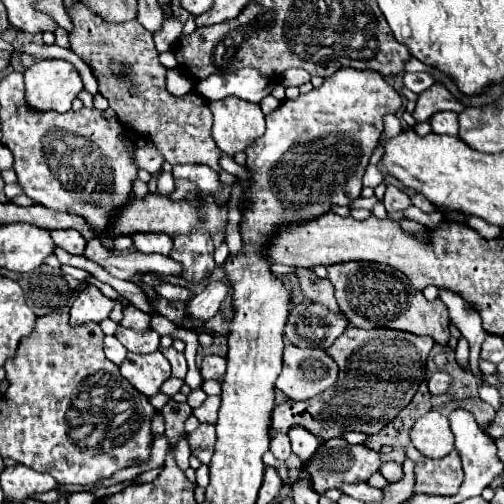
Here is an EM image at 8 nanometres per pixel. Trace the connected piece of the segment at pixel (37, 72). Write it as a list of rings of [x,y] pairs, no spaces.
[[[45,59],[25,71],[25,89],[25,97],[33,109],[65,113],[83,91],[83,81],[73,63],[65,59]]]

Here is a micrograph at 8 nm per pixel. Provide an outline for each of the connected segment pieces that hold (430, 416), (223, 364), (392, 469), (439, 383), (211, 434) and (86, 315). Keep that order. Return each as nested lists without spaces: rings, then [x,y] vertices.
[[[435,409],[419,417],[411,429],[411,441],[429,459],[445,457],[453,451],[453,433],[447,417]]]
[[[207,355],[201,365],[201,375],[203,379],[221,379],[227,369],[227,357],[221,355]]]
[[[383,463],[383,465],[381,465],[381,473],[383,473],[385,479],[389,479],[391,483],[397,481],[397,479],[403,475],[399,463]]]
[[[437,371],[437,373],[429,379],[429,391],[431,391],[433,395],[445,393],[445,391],[449,389],[449,385],[451,385],[451,379],[449,379],[449,375],[445,375],[443,371]]]
[[[203,423],[199,425],[193,433],[191,433],[191,451],[193,455],[199,457],[201,463],[209,463],[211,455],[213,455],[213,447],[215,447],[215,425],[211,423]]]
[[[87,285],[75,299],[71,307],[71,325],[83,325],[89,321],[101,323],[109,317],[113,301],[105,297],[95,285]]]

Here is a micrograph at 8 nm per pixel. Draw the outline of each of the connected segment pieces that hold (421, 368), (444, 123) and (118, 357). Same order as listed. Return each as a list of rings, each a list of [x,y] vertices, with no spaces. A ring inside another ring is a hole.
[[[349,325],[327,349],[341,369],[337,385],[321,393],[321,397],[289,401],[275,407],[273,433],[277,429],[287,433],[291,425],[305,425],[305,429],[327,441],[341,437],[343,431],[381,431],[383,425],[395,419],[397,413],[411,403],[419,383],[425,379],[425,363],[433,345],[433,337],[427,335],[415,335],[399,329],[359,329]]]
[[[453,111],[435,113],[431,117],[431,127],[433,127],[433,133],[457,137],[459,135],[459,119],[457,119],[457,113],[453,113]]]
[[[105,337],[105,355],[115,365],[121,365],[125,355],[127,355],[127,349],[121,345],[121,341],[117,337]]]

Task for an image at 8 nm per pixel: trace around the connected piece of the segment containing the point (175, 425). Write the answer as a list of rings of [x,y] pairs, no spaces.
[[[169,401],[163,409],[161,415],[165,419],[165,435],[169,437],[171,443],[175,443],[183,435],[183,423],[191,415],[191,407],[187,403],[175,403]]]

